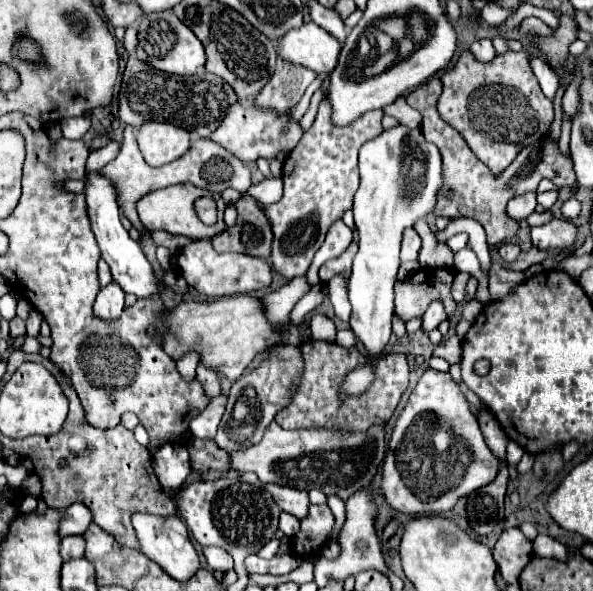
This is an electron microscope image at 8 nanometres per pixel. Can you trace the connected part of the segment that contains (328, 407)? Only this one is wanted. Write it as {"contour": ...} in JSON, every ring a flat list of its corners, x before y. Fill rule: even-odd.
{"contour":[[309,340,303,344,303,358,305,358,305,372,295,394,293,402,279,412,279,426,287,430,297,428,335,428,335,430,367,430,371,424,379,420,389,420,395,406,399,404,401,394,407,390,409,384,409,366,407,354,387,354,375,360,367,360,357,348,343,348,337,342,321,342],[371,362,375,366,377,378,369,390,359,394,359,398,343,398,339,394,339,386,347,376,347,370,355,370,355,366]]}

